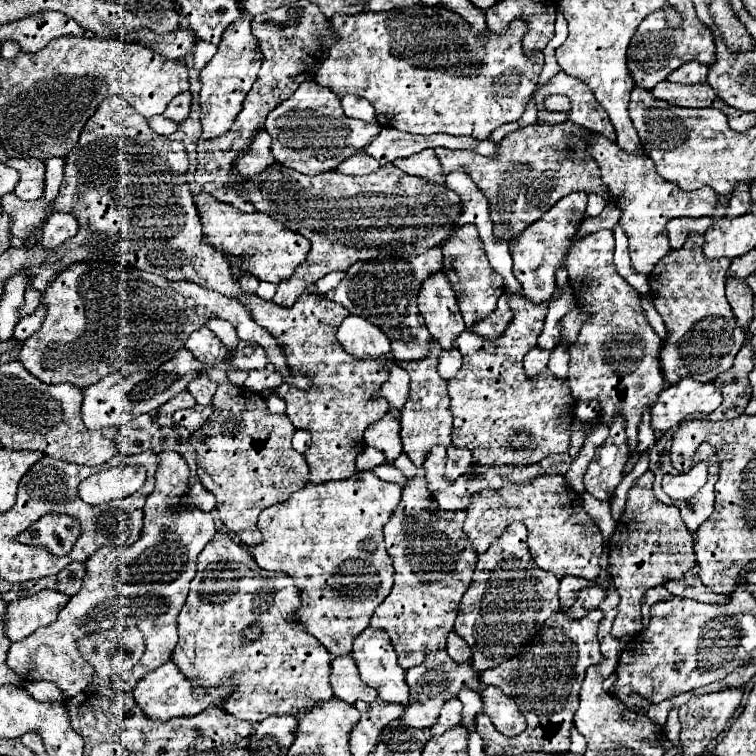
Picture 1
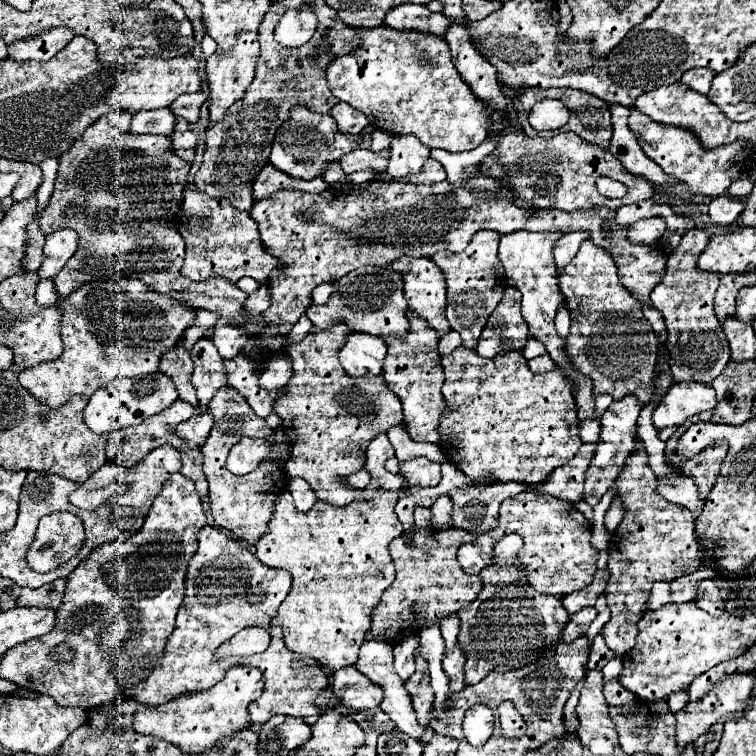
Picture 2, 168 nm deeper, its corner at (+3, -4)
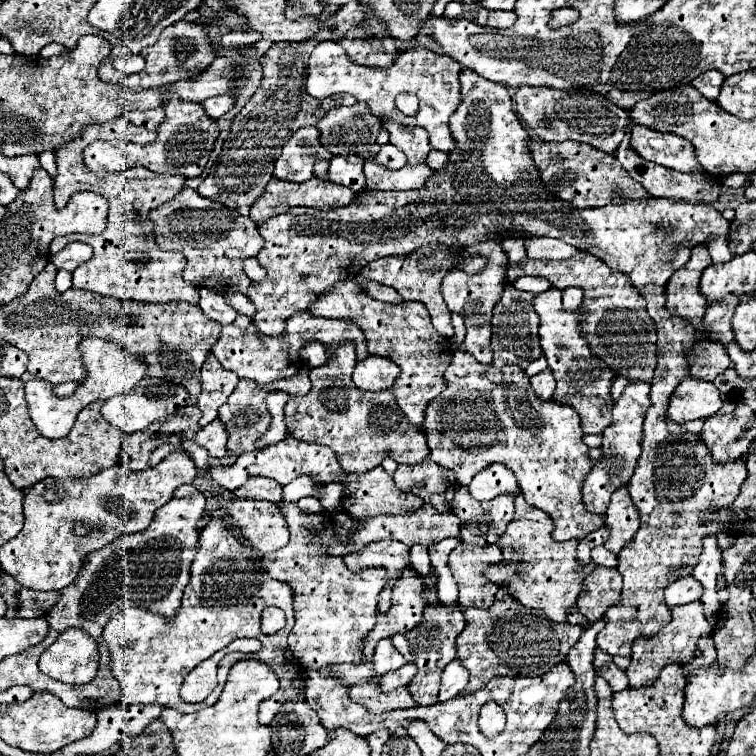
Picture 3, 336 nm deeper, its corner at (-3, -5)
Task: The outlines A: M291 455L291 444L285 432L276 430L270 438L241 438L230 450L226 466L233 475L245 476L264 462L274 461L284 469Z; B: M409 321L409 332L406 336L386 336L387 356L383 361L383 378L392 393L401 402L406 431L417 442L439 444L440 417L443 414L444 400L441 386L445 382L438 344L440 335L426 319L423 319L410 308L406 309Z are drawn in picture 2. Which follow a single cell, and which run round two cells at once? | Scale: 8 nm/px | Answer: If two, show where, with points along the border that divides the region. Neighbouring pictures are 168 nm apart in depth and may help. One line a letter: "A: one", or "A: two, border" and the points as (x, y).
A: one
B: one

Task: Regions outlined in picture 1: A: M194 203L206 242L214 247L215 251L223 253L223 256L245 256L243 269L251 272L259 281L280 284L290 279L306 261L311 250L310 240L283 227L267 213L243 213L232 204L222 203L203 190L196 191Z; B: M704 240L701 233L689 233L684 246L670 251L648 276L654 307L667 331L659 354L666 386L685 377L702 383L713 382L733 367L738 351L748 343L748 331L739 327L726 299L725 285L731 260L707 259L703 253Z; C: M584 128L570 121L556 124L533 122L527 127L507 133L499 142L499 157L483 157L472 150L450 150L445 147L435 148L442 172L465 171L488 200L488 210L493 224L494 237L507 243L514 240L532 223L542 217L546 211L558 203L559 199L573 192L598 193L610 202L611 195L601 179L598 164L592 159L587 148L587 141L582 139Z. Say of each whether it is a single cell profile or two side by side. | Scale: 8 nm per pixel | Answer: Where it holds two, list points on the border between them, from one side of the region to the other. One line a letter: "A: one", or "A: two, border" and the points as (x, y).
A: one
B: one
C: one

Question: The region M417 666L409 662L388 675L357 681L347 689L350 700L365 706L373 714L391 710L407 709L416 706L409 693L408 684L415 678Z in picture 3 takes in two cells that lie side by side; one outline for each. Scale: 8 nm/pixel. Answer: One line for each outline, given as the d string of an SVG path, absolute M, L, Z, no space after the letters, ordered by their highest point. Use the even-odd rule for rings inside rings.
M415 662L404 664L399 670L391 671L388 675L380 677L382 691L392 691L401 686L408 686L411 680L415 678L416 673L417 666Z
M376 675L368 681L360 680L350 685L347 692L350 700L365 706L375 715L416 706L408 686L401 686L392 691L382 691L380 677Z

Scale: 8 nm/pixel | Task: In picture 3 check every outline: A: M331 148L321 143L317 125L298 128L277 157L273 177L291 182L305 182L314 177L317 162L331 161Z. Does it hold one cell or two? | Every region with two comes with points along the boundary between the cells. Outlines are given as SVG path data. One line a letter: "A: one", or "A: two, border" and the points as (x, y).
A: one

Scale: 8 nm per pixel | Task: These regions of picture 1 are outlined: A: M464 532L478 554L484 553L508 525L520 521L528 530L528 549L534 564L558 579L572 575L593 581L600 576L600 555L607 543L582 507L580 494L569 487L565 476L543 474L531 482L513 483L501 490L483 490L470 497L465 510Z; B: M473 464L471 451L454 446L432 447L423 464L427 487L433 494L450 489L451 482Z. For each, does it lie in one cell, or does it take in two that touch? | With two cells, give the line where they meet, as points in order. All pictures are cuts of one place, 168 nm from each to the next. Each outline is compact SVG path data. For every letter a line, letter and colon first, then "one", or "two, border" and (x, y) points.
A: one
B: two, border (447, 446), (444, 473), (451, 481)

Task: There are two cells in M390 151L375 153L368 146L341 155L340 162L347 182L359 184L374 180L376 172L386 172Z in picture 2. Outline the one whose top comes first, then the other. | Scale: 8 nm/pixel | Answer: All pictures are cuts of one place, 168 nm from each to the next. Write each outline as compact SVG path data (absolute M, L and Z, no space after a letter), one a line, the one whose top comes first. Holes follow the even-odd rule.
M368 146L360 148L341 155L340 162L343 172L351 174L363 170L373 170L375 172L386 172L390 151L385 150L382 153L375 153Z
M363 170L351 174L346 174L347 182L351 182L354 184L359 184L362 182L369 182L374 180L375 171L373 170Z

